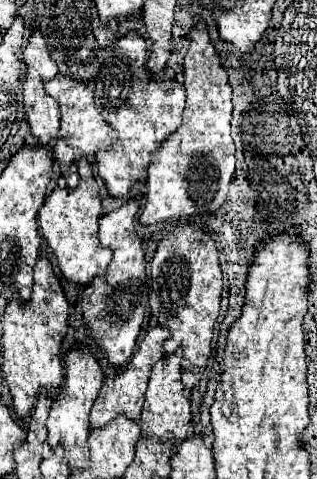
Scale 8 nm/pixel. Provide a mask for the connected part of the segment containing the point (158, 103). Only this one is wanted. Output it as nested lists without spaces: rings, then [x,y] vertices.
[[[129,32],[115,44],[99,50],[95,64],[95,78],[91,90],[95,104],[103,114],[105,122],[115,128],[117,140],[111,152],[97,156],[97,172],[105,182],[113,198],[123,198],[141,174],[147,170],[155,150],[169,138],[179,126],[185,108],[185,88],[177,80],[149,76],[147,70],[147,42],[137,34]]]

